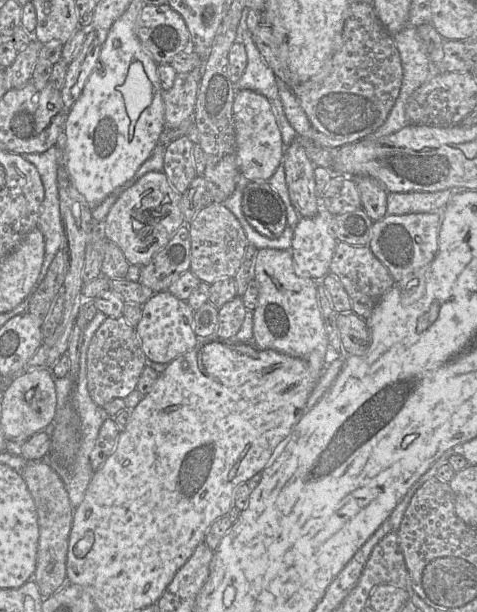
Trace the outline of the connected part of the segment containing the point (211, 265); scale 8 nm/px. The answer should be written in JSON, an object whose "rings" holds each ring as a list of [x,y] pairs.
{"rings":[[[213,202],[202,208],[186,224],[191,237],[190,271],[210,285],[218,279],[234,277],[250,244],[236,216],[223,203]]]}

